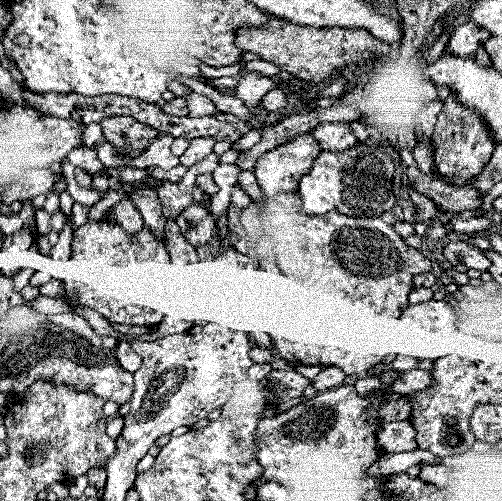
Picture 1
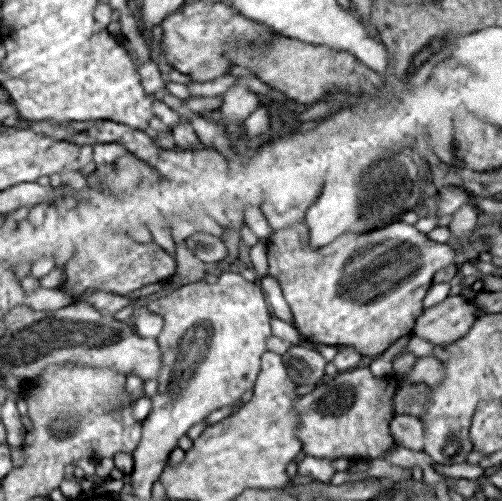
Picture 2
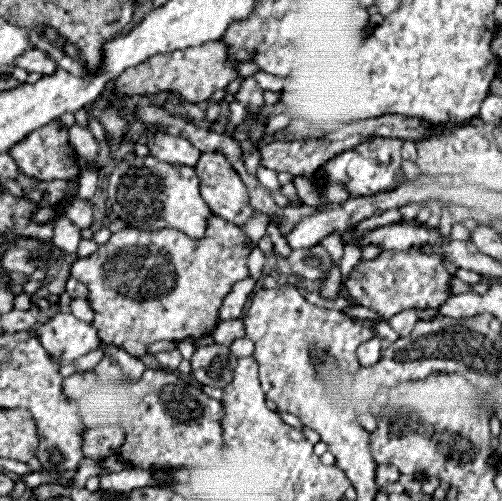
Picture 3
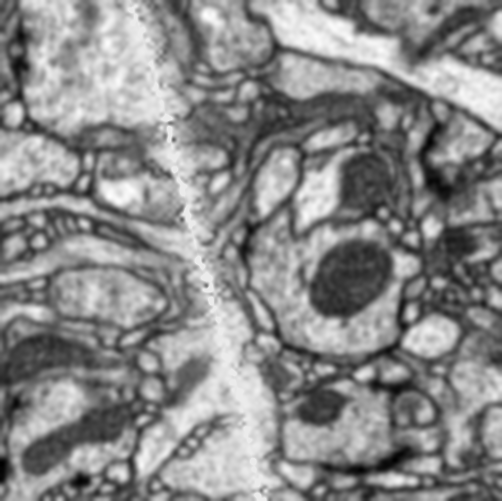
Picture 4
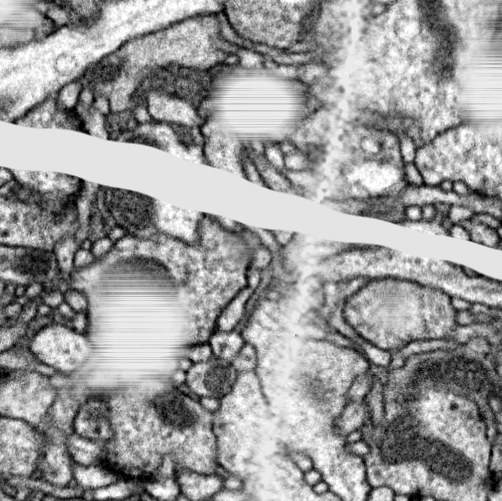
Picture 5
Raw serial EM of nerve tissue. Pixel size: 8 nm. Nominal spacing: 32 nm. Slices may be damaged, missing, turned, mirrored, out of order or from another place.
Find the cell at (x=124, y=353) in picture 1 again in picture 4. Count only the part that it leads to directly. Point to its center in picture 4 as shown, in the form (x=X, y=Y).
(x=148, y=362)

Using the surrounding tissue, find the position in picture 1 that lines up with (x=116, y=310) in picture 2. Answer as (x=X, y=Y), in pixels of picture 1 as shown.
(x=106, y=337)

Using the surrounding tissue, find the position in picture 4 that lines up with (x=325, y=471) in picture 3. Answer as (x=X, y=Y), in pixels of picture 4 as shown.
(x=185, y=463)

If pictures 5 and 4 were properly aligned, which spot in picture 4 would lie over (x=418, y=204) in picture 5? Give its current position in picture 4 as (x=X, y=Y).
(x=77, y=213)

